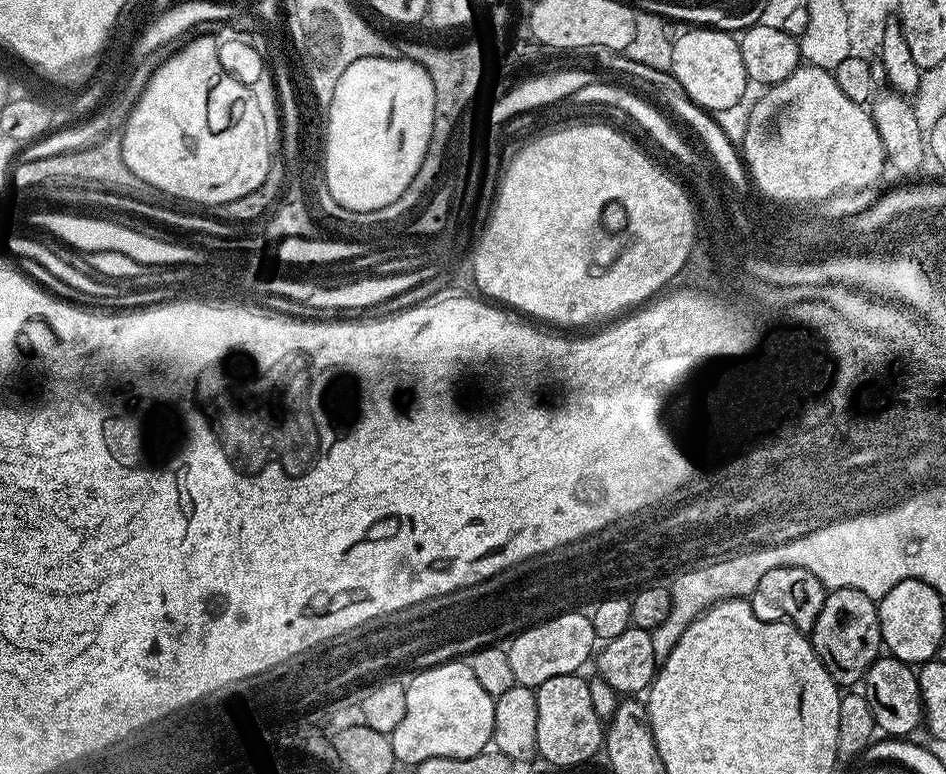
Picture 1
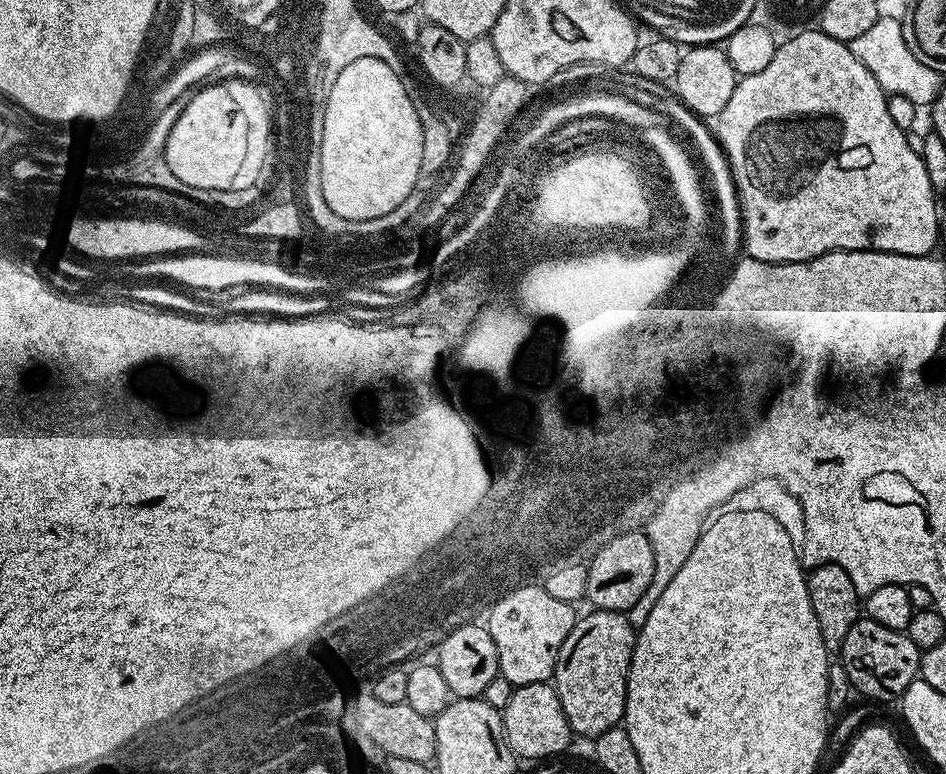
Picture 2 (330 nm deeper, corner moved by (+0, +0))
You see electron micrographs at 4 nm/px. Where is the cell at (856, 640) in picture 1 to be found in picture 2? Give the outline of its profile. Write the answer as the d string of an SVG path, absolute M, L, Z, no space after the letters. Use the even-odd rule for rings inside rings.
M861 618L850 626L850 634L846 634L846 642L842 642L838 660L857 693L861 692L872 700L896 702L904 695L906 686L920 675L920 654L920 648L910 642L907 631L890 630L890 626Z

